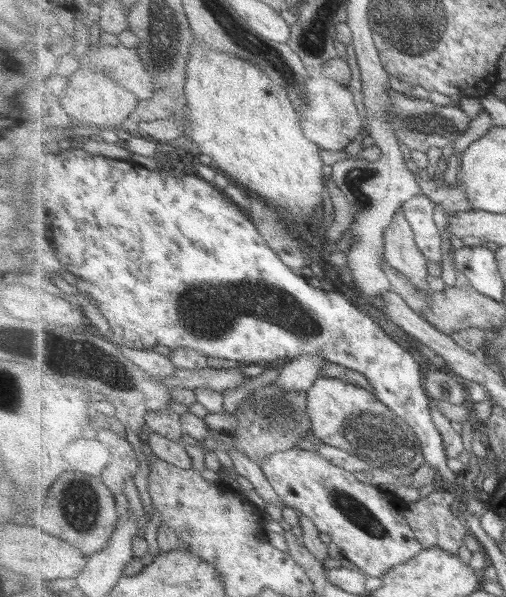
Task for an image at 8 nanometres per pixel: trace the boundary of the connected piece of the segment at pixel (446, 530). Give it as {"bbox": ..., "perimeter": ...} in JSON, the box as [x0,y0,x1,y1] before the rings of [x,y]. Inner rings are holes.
{"bbox":[405,486,470,555],"perimeter":[[[440,486],[428,497],[409,504],[405,515],[424,549],[440,547],[444,548],[444,551],[450,551],[452,555],[458,555],[460,548],[466,547],[465,538],[470,535],[470,531],[461,516],[452,513],[450,509],[450,505],[459,503],[460,499],[462,499],[461,492]]]}

